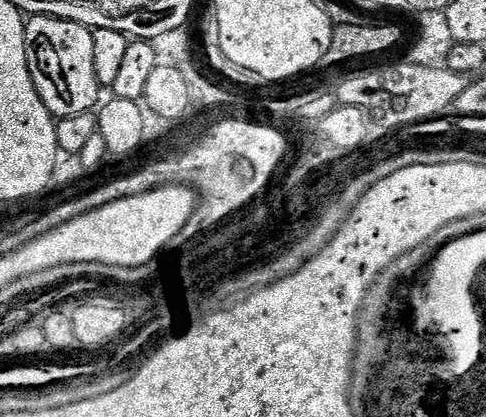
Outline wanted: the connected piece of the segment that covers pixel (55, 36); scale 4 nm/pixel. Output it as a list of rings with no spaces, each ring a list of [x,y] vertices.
[[[30,17],[25,23],[25,51],[31,80],[54,119],[75,116],[98,105],[95,44],[90,27],[69,22],[65,18]]]

